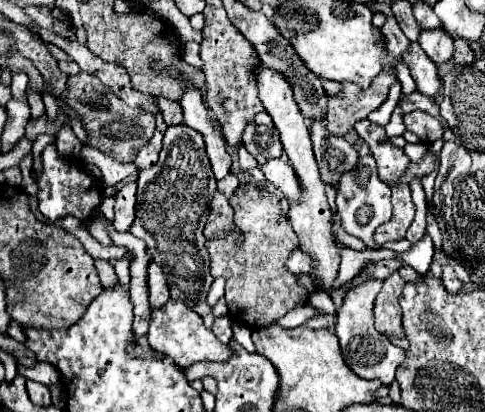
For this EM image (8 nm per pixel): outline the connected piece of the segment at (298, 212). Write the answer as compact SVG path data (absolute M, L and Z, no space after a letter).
M262 62L256 66L254 70L254 80L258 86L258 98L264 106L264 110L270 114L278 134L280 134L280 142L282 142L282 150L284 154L288 154L288 160L296 172L298 184L300 184L300 198L298 200L290 200L290 222L292 228L296 232L296 236L300 238L300 248L310 254L310 258L314 260L314 272L318 272L318 278L322 280L322 288L326 292L330 292L332 282L338 276L338 264L340 264L340 252L336 246L336 240L332 236L332 210L330 204L326 200L324 194L324 184L320 180L320 172L318 172L318 164L312 152L312 144L310 144L310 130L308 130L308 122L304 120L304 116L300 114L300 108L292 96L292 88L288 84L288 80L274 70L268 70Z

